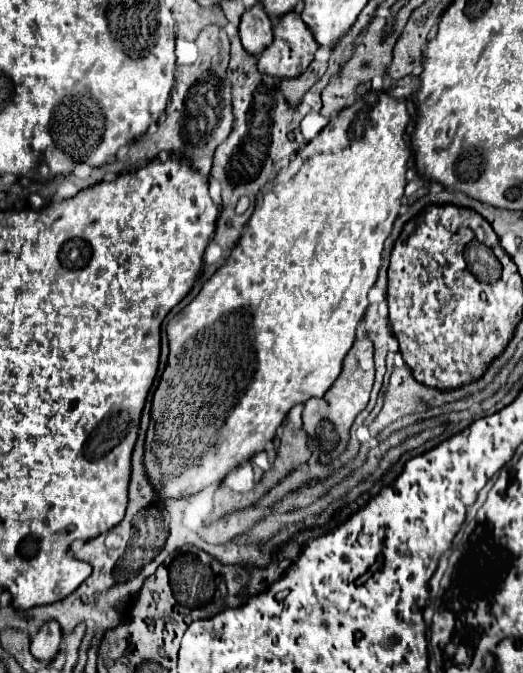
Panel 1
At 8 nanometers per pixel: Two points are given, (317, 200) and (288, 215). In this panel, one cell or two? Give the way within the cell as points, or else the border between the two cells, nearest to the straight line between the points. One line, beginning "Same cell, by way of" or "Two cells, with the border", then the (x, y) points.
Same cell, by way of (304, 213)

